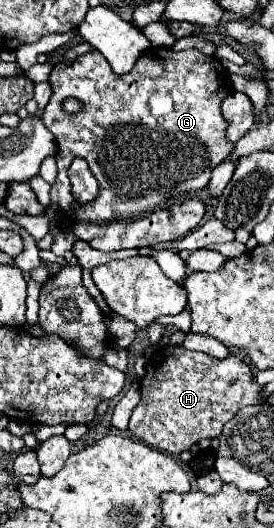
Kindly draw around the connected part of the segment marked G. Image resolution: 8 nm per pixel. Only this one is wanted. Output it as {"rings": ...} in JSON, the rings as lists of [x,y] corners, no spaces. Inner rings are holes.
{"rings":[[[150,48],[148,54],[142,54],[136,62],[136,66],[128,72],[128,74],[116,74],[108,60],[100,54],[100,52],[88,52],[88,54],[82,54],[78,56],[72,64],[68,64],[64,58],[60,58],[54,68],[52,68],[52,74],[48,78],[50,86],[52,86],[52,98],[48,102],[48,106],[44,108],[42,112],[42,122],[44,126],[54,134],[56,138],[56,144],[58,144],[58,152],[56,152],[56,164],[58,164],[58,176],[56,176],[56,182],[52,184],[50,188],[50,198],[52,198],[52,208],[64,212],[64,214],[70,214],[74,216],[76,220],[84,220],[84,222],[112,222],[112,220],[130,220],[134,216],[140,216],[144,212],[152,212],[156,208],[162,208],[168,204],[168,200],[184,200],[184,198],[190,198],[194,196],[198,190],[202,190],[206,184],[208,184],[208,178],[210,178],[210,172],[228,158],[228,154],[232,152],[232,142],[226,140],[224,136],[224,130],[226,130],[226,120],[222,118],[222,112],[220,112],[220,102],[226,94],[220,94],[222,88],[226,86],[226,68],[220,64],[220,60],[216,56],[206,56],[202,54],[200,50],[184,50],[184,52],[174,52],[170,48]],[[64,98],[78,98],[82,100],[84,108],[80,114],[66,114],[62,110],[62,100]],[[74,158],[84,158],[94,174],[94,178],[98,180],[100,184],[100,190],[98,190],[98,196],[92,200],[92,202],[86,202],[86,204],[76,204],[78,200],[74,198],[72,194],[72,188],[70,188],[70,180],[68,180],[68,166],[72,164]]]}

